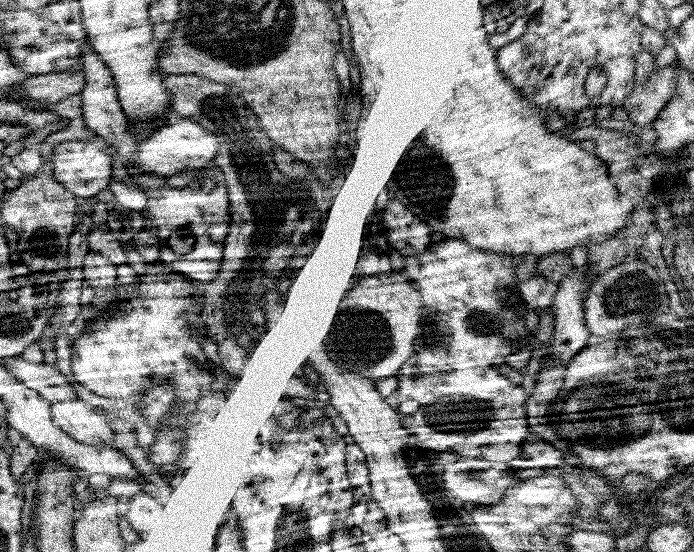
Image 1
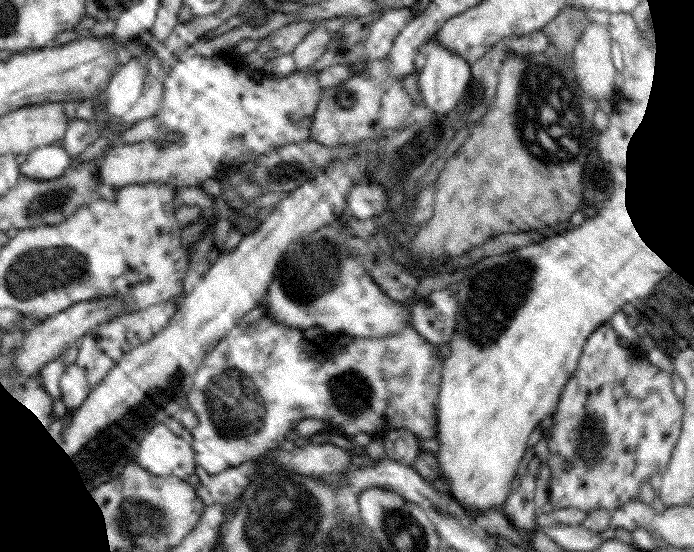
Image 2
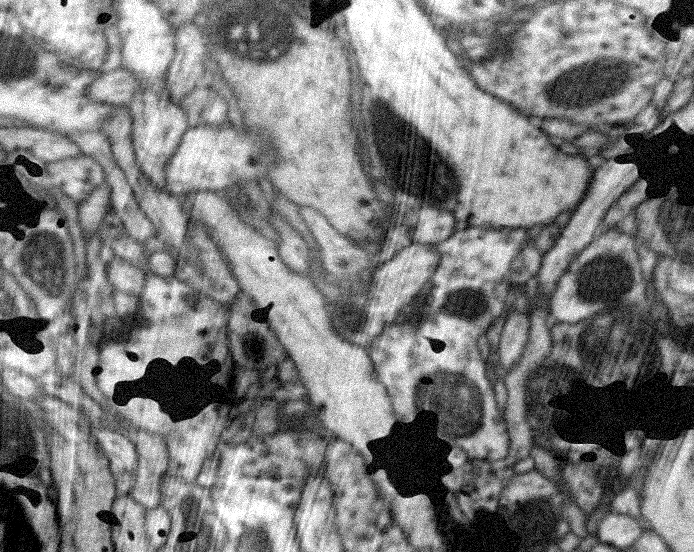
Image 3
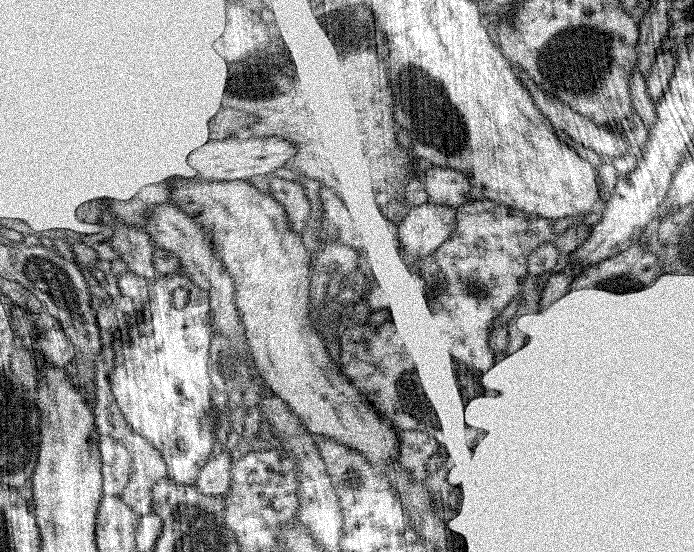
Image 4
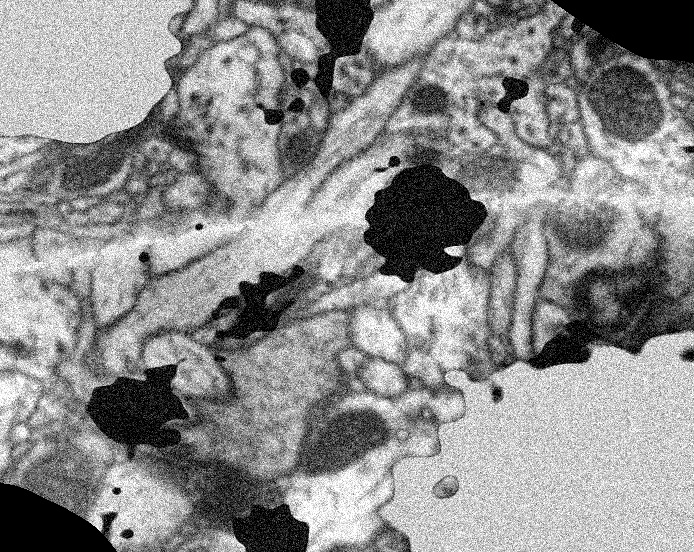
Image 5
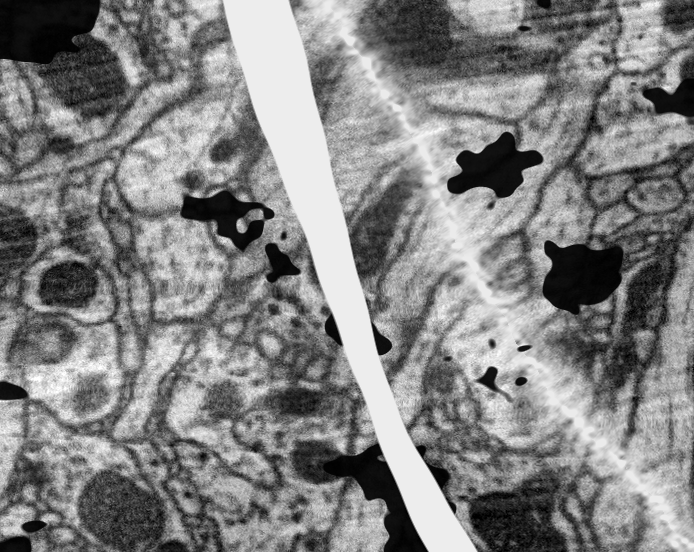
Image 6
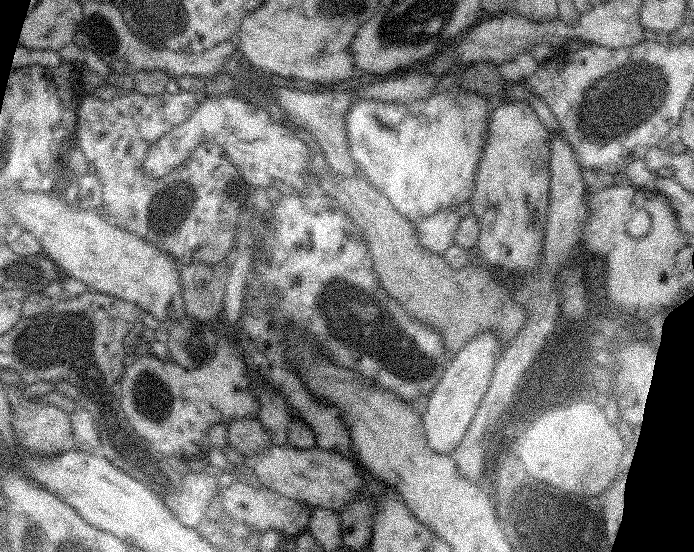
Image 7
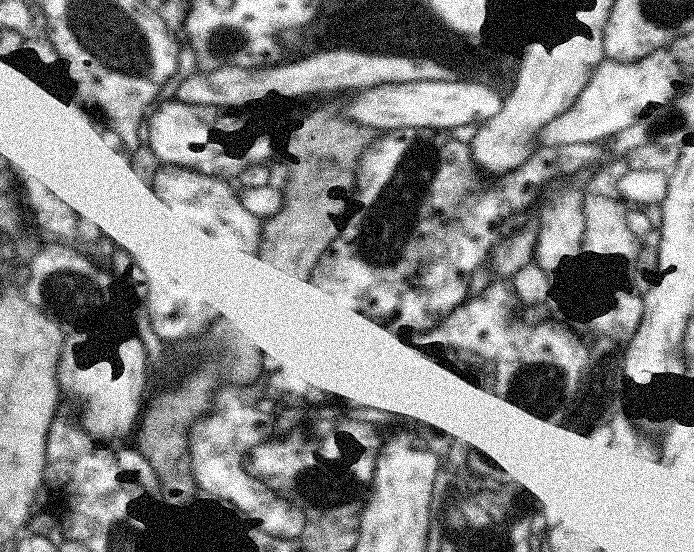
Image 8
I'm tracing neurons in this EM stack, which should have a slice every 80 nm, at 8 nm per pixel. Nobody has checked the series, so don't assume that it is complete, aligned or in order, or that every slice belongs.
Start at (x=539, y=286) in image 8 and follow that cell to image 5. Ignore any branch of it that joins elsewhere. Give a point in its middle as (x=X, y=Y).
(x=191, y=189)

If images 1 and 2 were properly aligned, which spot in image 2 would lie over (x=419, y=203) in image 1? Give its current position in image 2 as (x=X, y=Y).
(x=464, y=321)

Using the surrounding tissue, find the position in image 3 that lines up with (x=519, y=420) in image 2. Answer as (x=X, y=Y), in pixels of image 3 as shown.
(x=536, y=155)

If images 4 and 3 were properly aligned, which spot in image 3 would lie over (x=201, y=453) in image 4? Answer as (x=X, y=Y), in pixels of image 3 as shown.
(x=206, y=444)

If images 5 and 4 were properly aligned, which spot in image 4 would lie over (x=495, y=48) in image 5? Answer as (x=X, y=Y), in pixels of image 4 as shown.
(x=398, y=549)

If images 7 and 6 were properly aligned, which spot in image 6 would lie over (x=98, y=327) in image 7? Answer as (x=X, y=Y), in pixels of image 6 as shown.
(x=490, y=494)

